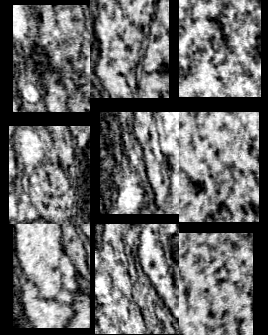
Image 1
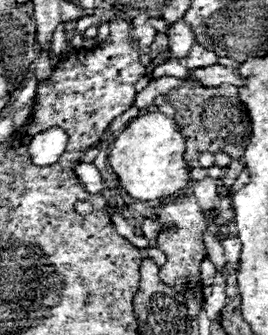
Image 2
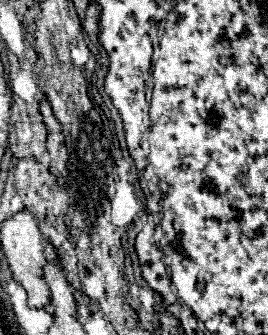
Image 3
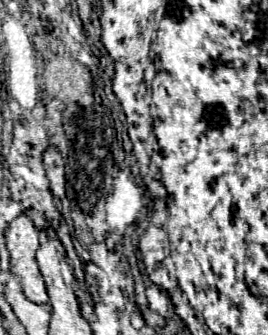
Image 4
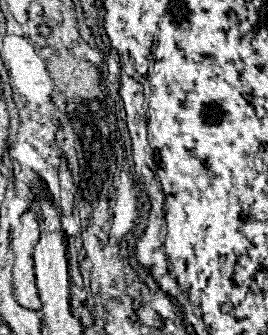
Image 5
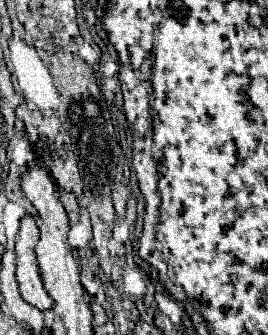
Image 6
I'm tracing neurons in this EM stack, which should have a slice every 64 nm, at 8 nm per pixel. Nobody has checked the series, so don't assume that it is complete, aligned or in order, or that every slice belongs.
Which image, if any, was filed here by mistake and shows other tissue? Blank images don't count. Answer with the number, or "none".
2

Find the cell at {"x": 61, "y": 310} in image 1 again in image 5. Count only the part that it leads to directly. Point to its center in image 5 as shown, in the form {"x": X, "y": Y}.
{"x": 27, "y": 327}

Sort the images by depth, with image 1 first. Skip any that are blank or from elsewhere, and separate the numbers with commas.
1, 3, 4, 5, 6

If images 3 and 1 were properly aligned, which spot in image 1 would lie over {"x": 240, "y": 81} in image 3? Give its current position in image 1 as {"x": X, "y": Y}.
{"x": 232, "y": 66}

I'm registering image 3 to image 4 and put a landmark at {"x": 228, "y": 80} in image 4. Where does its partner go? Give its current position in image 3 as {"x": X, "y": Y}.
{"x": 226, "y": 79}

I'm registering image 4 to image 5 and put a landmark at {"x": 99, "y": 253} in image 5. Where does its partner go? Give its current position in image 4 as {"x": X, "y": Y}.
{"x": 105, "y": 251}

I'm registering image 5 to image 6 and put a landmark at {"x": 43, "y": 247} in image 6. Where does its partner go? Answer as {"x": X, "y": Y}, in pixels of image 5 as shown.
{"x": 41, "y": 246}

